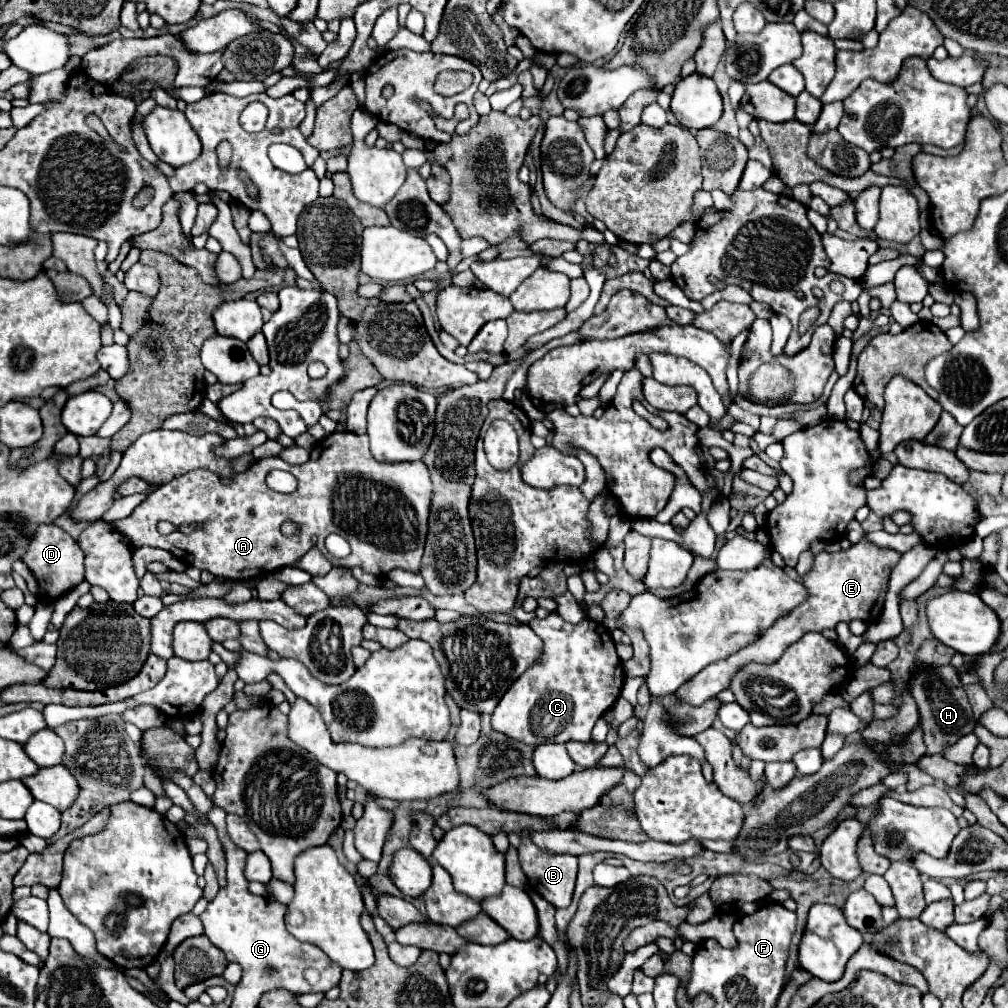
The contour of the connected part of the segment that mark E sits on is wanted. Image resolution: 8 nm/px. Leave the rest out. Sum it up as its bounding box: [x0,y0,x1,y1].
[676,539,900,707]

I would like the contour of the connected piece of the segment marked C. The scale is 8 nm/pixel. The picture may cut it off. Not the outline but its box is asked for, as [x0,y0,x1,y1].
[492,611,626,747]

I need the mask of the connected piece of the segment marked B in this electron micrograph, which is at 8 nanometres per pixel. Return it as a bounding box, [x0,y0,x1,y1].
[518,829,578,909]

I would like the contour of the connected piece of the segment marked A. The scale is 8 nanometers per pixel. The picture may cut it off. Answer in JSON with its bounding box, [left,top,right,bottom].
[112,431,430,581]

